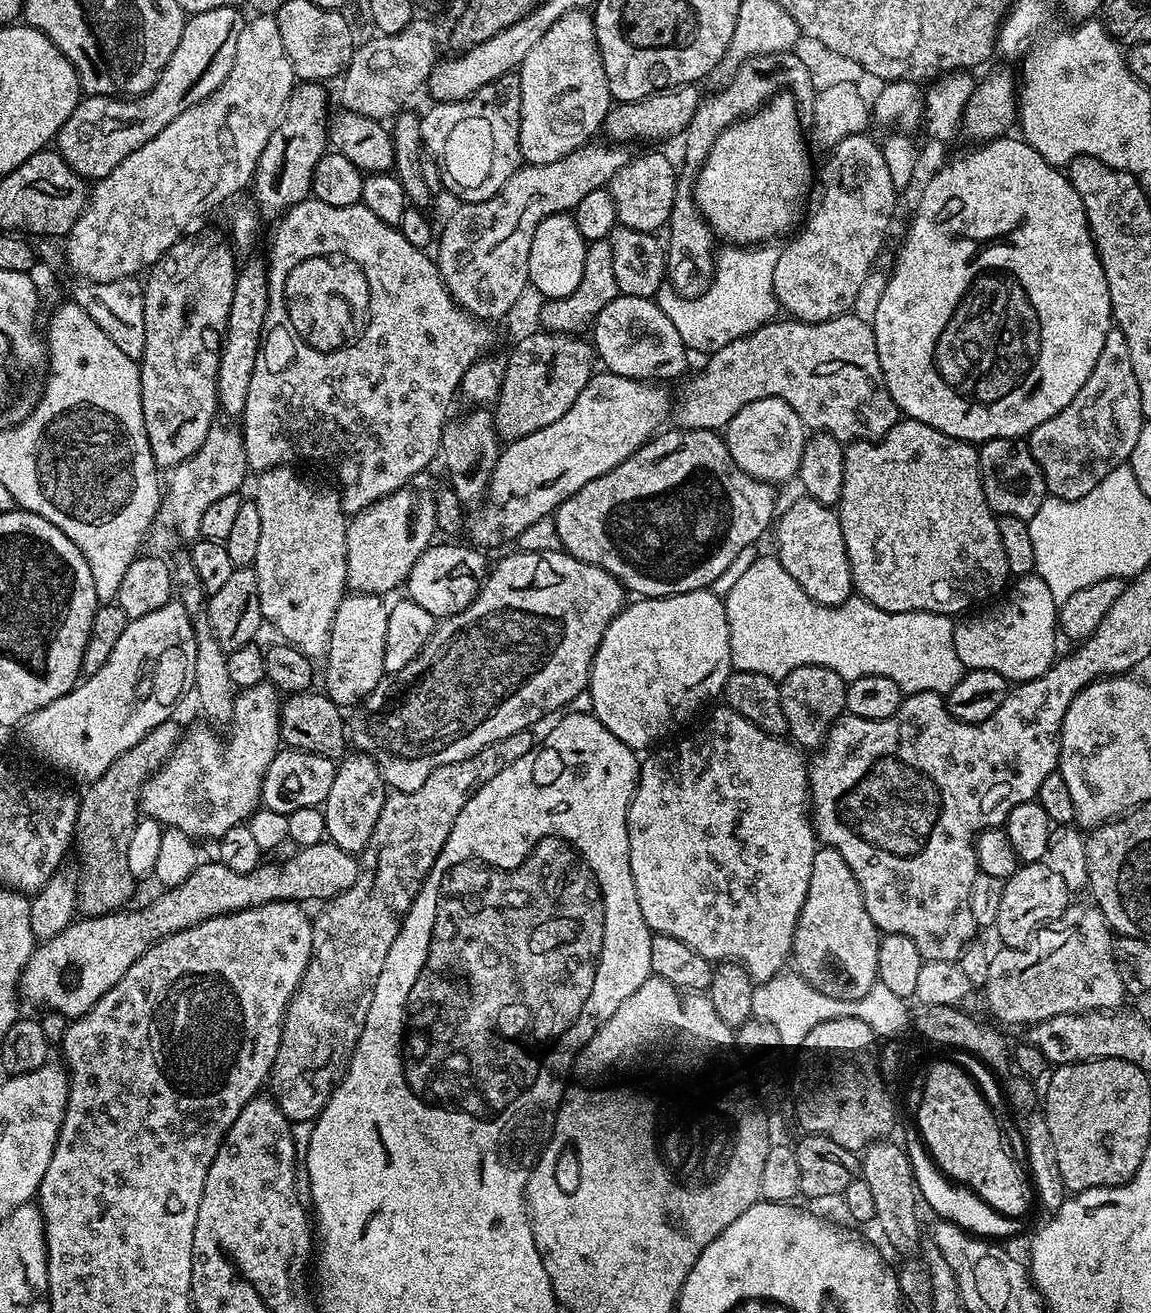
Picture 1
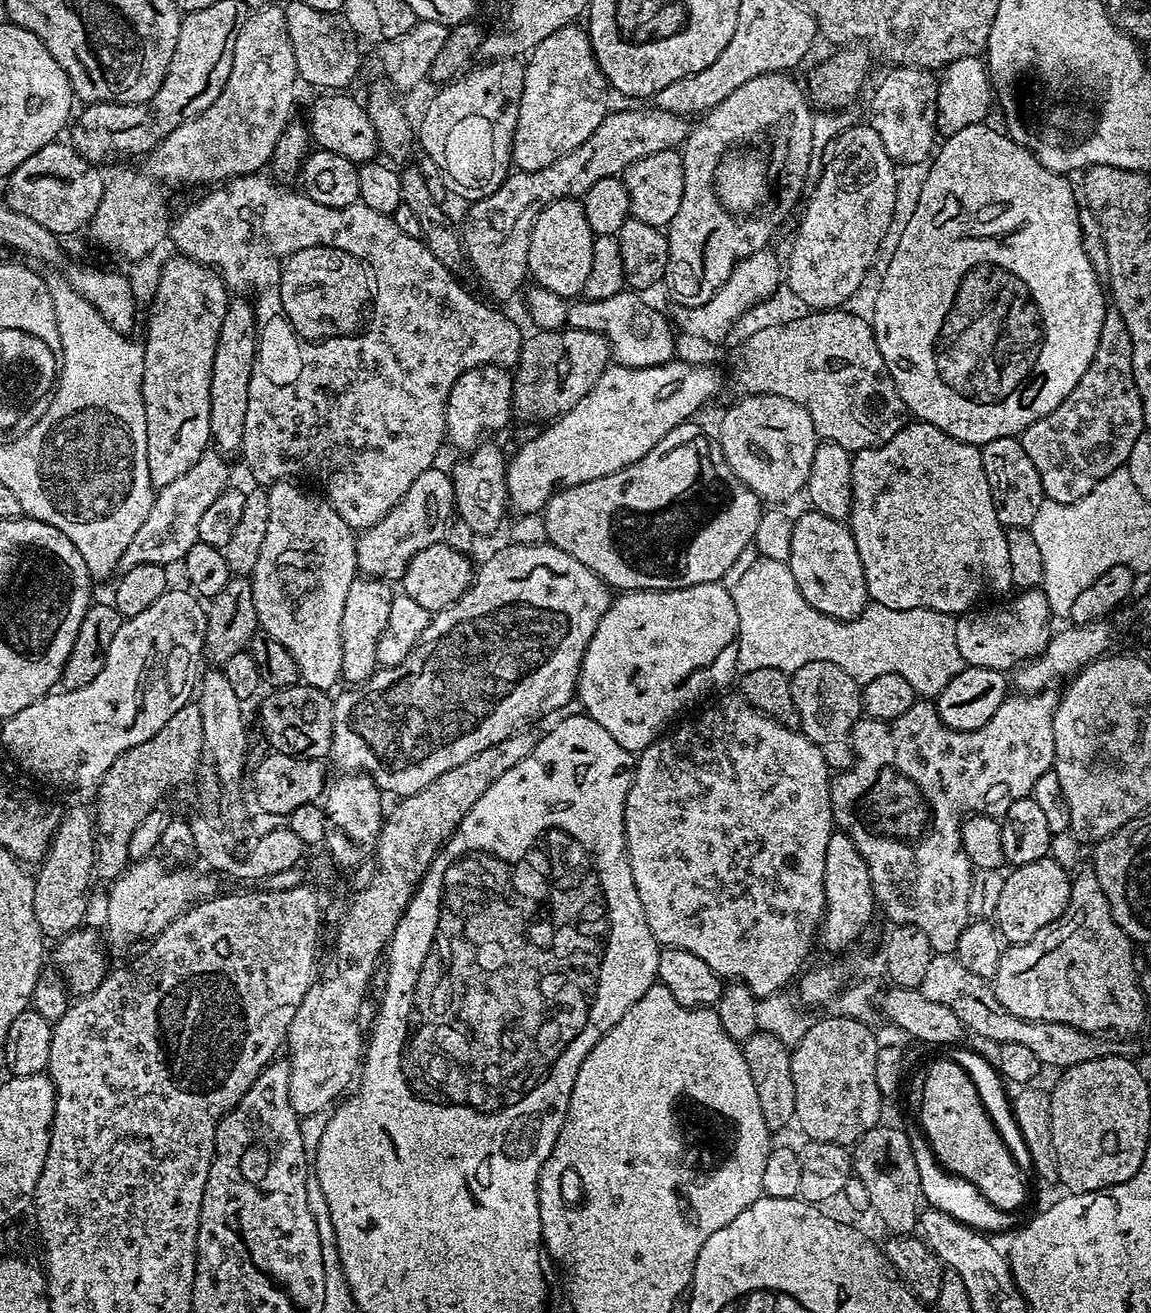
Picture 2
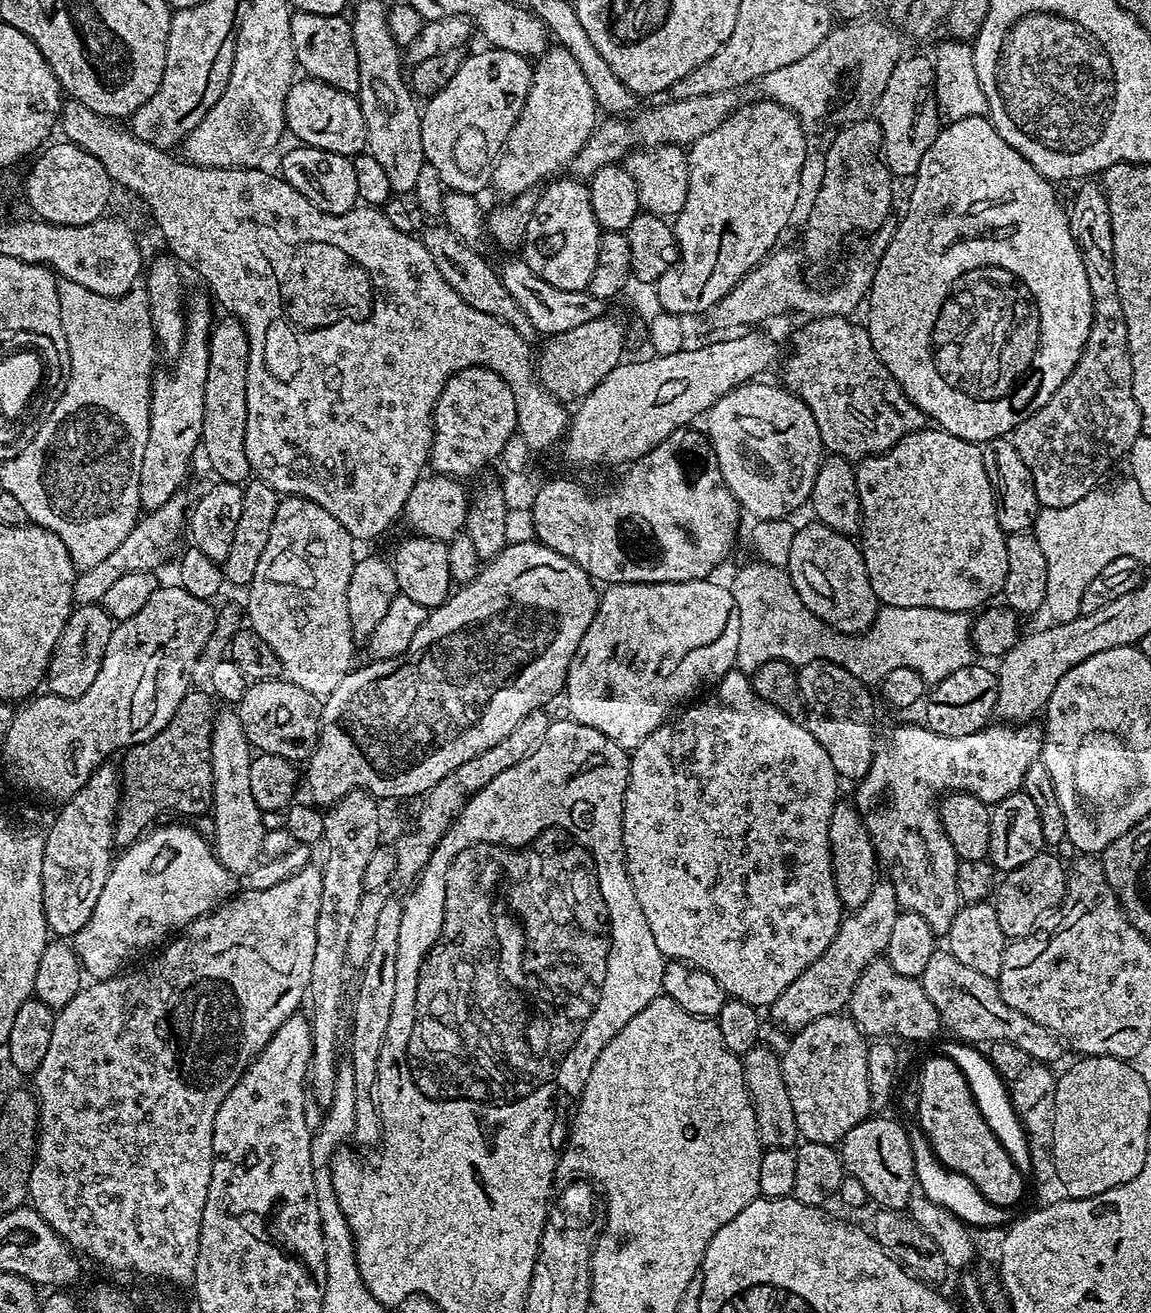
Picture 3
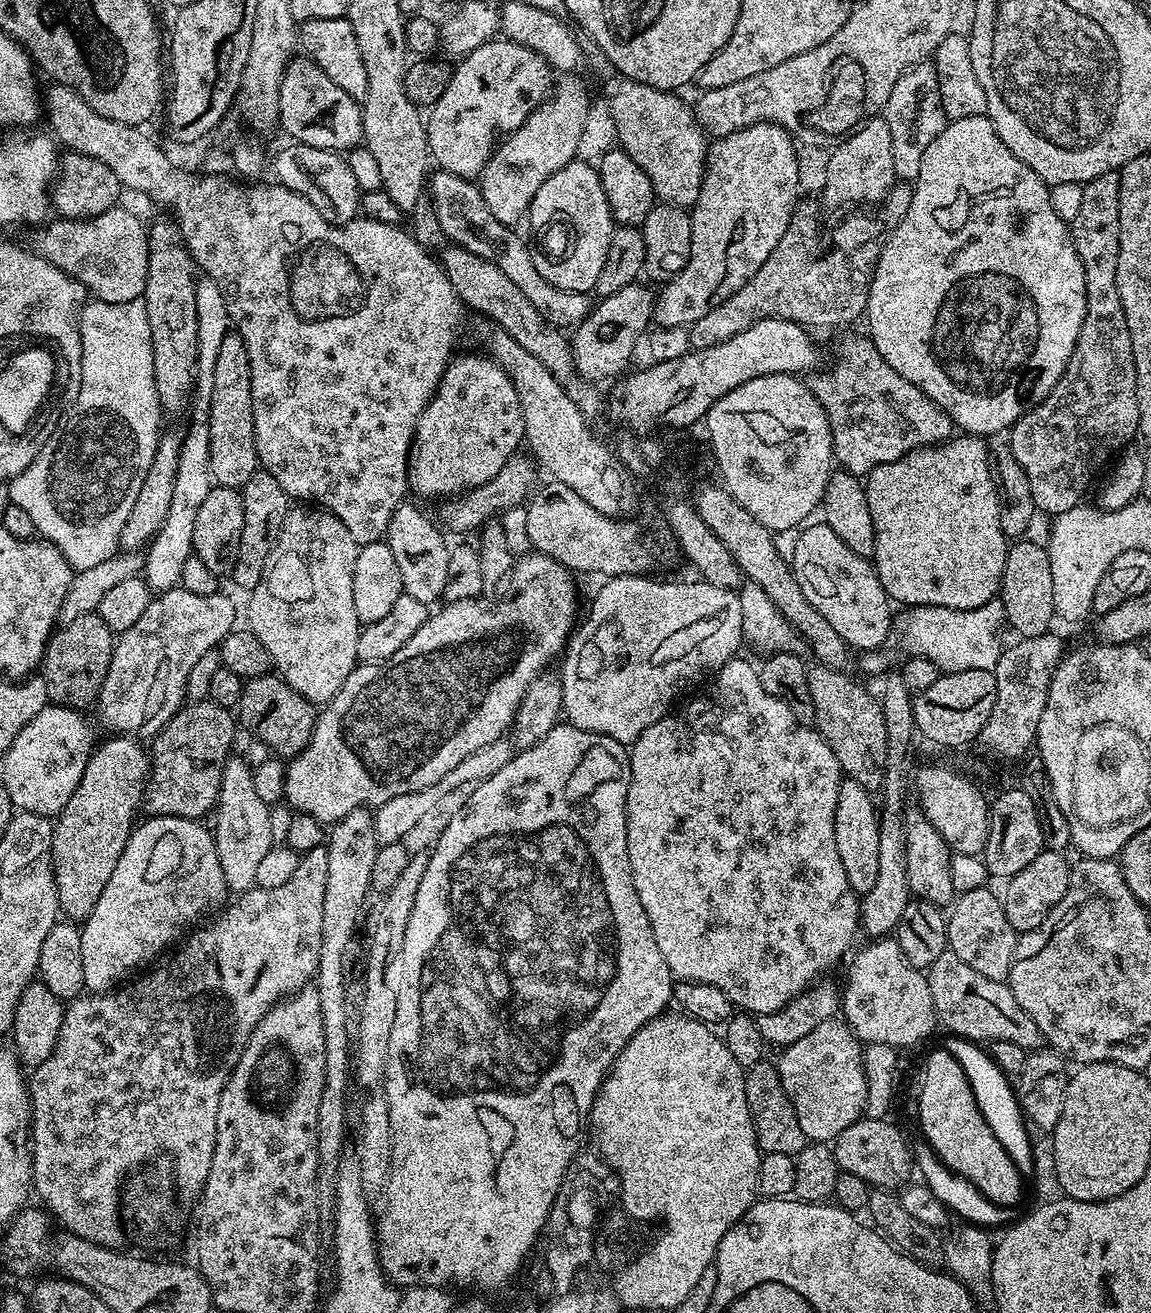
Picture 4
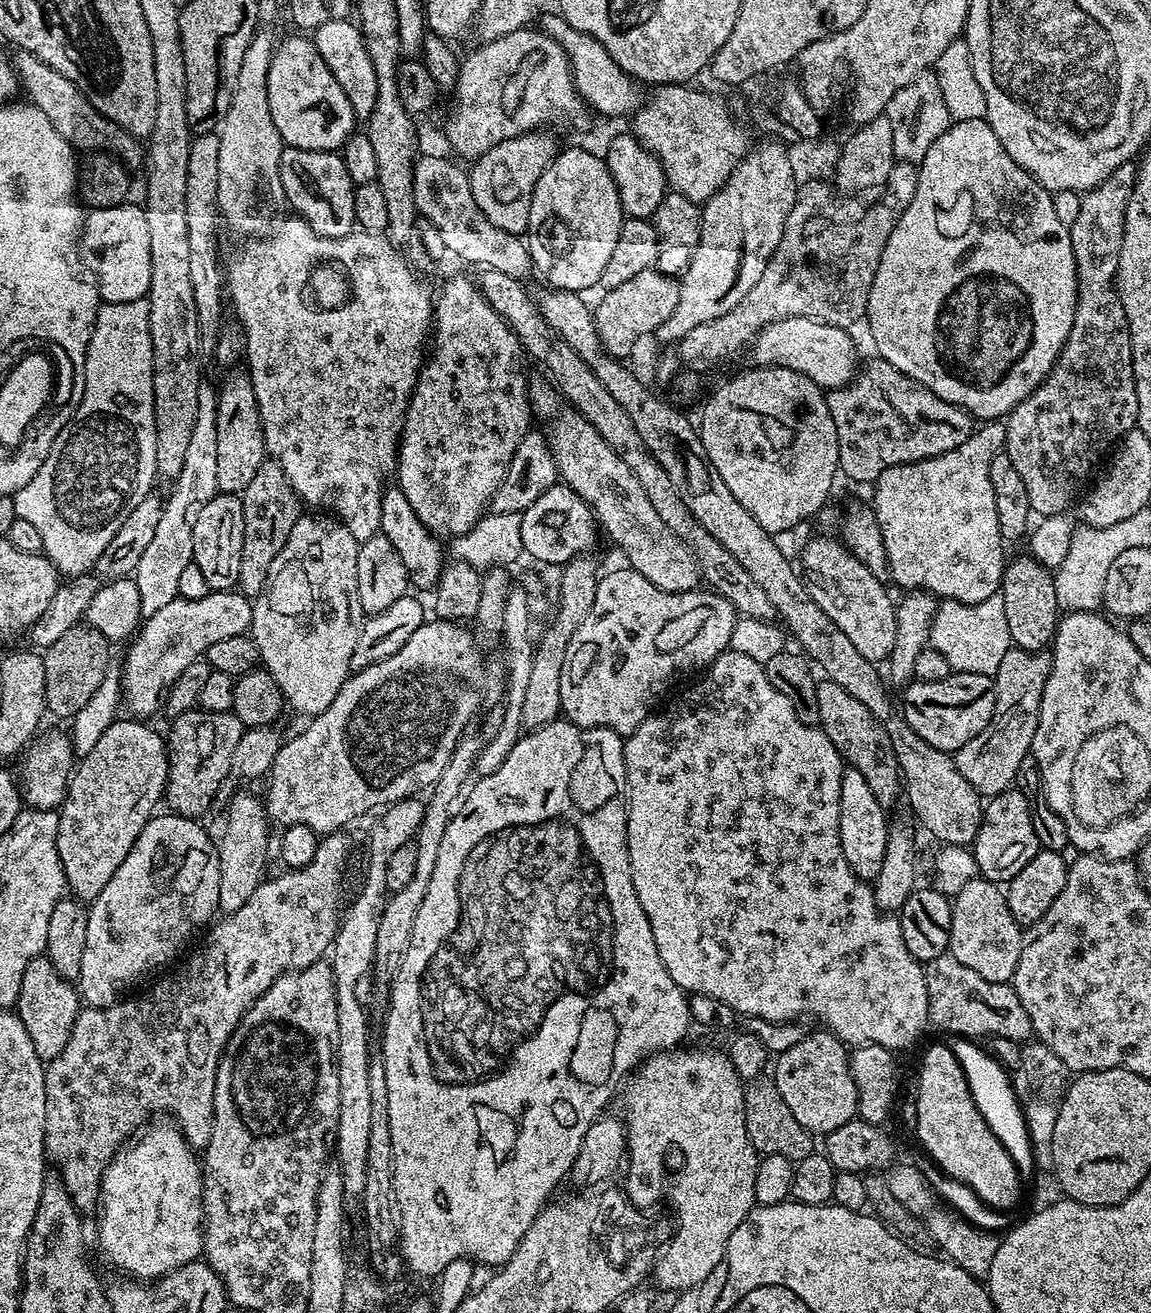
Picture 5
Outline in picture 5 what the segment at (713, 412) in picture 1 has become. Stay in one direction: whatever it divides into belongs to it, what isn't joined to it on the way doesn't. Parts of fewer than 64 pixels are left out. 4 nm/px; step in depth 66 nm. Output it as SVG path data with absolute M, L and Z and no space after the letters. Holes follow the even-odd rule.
M873 358L868 365L861 367L844 388L834 388L827 393L828 409L834 418L834 430L838 430L840 447L839 471L860 484L871 485L890 466L918 462L946 454L954 446L962 446L974 431L974 417L965 408L954 406L926 386L914 382L902 374L890 362Z

